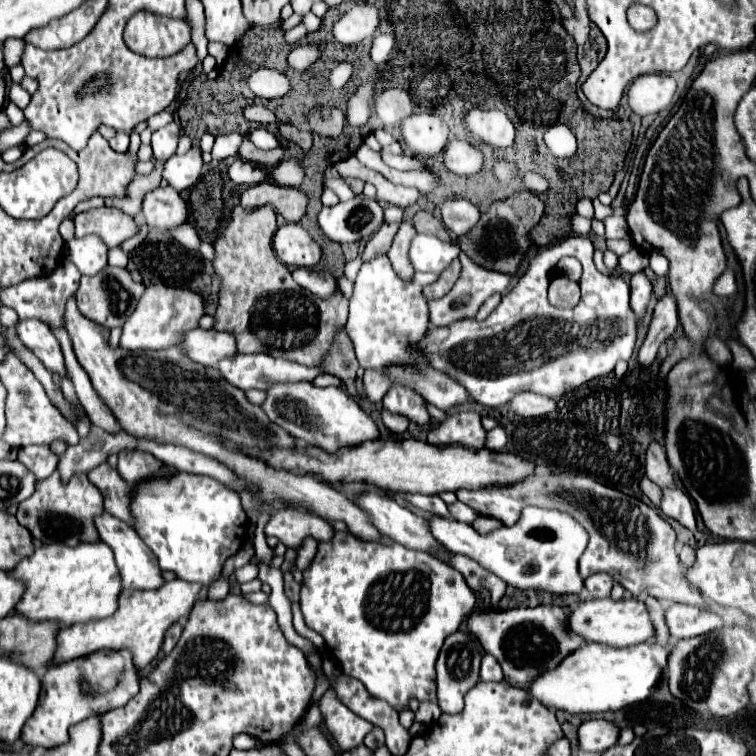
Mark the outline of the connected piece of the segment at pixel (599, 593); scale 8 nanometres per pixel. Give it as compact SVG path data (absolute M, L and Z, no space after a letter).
M596 572L588 580L584 580L584 586L592 598L608 598L612 590L612 576L604 572Z

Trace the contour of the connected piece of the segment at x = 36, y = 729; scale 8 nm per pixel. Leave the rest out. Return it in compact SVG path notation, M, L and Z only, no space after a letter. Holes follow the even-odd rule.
M98 650L90 656L50 666L42 676L42 690L38 698L38 706L24 724L22 740L30 746L52 748L68 742L68 728L90 718L102 716L106 710L124 706L132 694L138 690L138 670L132 664L132 656L126 650ZM80 670L80 676L78 676Z

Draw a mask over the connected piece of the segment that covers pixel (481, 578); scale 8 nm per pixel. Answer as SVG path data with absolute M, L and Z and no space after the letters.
M450 554L450 558L452 558L452 566L464 576L466 583L472 591L477 593L483 589L488 589L492 594L492 598L494 598L494 602L504 596L500 578L496 578L494 574L484 570L480 564L472 562L470 558L464 558L460 554Z

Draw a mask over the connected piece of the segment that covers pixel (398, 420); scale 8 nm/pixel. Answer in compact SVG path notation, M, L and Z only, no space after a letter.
M382 408L382 422L386 424L386 428L390 428L392 432L398 432L398 434L406 432L406 428L408 428L408 420L406 420L404 416L390 414L390 412L384 410L384 408Z

